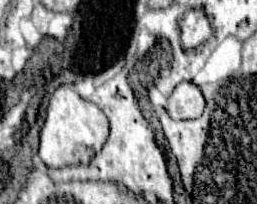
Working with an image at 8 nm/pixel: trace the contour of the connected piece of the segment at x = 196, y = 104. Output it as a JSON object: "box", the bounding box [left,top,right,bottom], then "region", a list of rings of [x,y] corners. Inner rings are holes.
{"box":[166,82,206,120],"region":[[[180,82],[170,96],[166,110],[174,120],[188,120],[188,118],[202,116],[204,106],[206,106],[206,100],[200,88],[192,82]]]}

